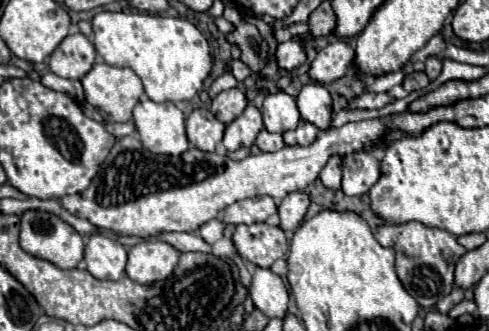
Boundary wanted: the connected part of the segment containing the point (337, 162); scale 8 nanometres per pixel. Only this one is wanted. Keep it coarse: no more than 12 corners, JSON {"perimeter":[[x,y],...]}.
{"perimeter":[[332,157],[320,171],[324,187],[340,189],[342,159]]}

